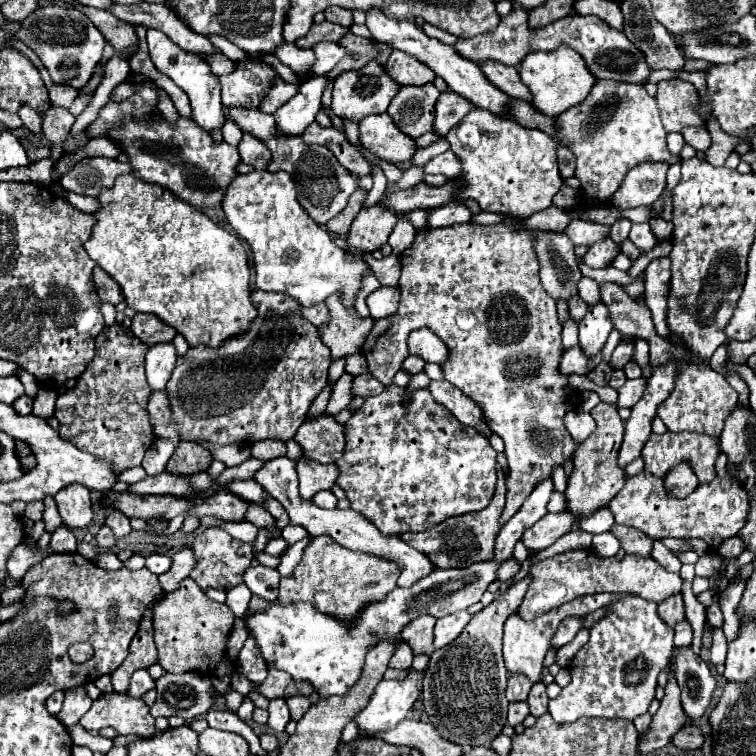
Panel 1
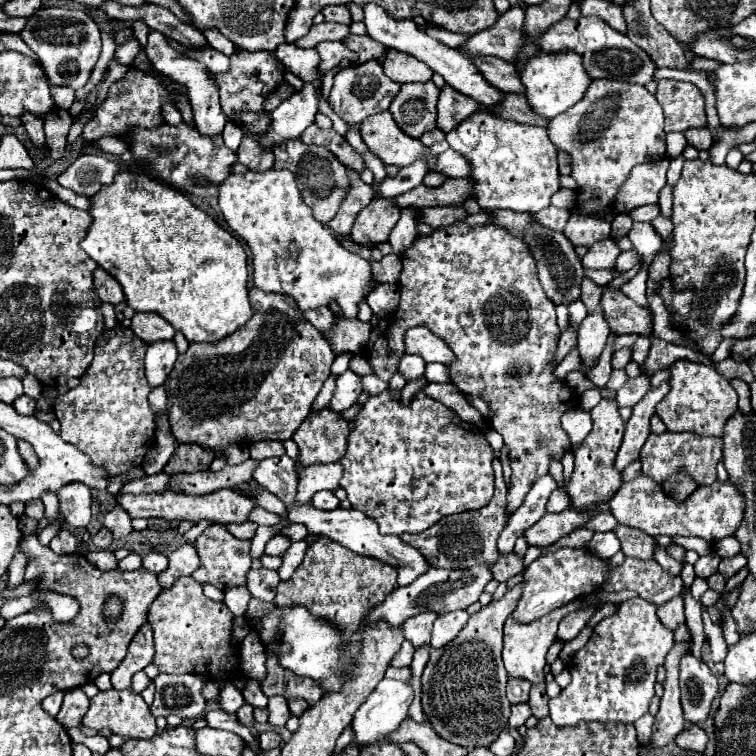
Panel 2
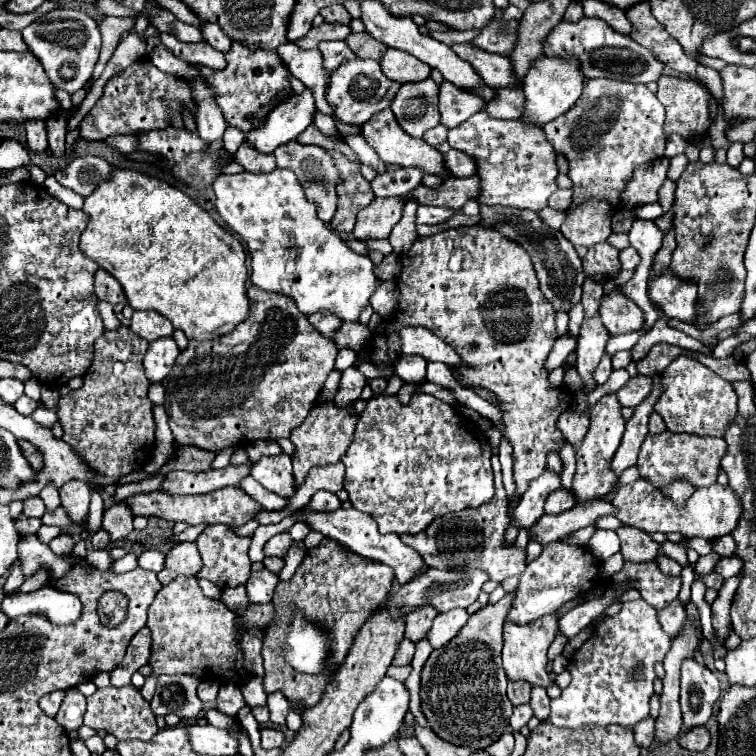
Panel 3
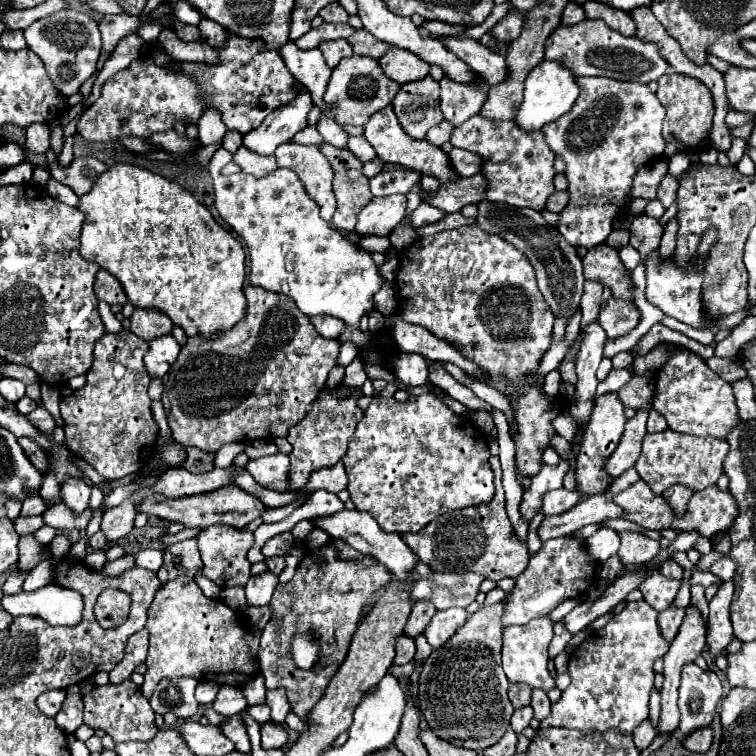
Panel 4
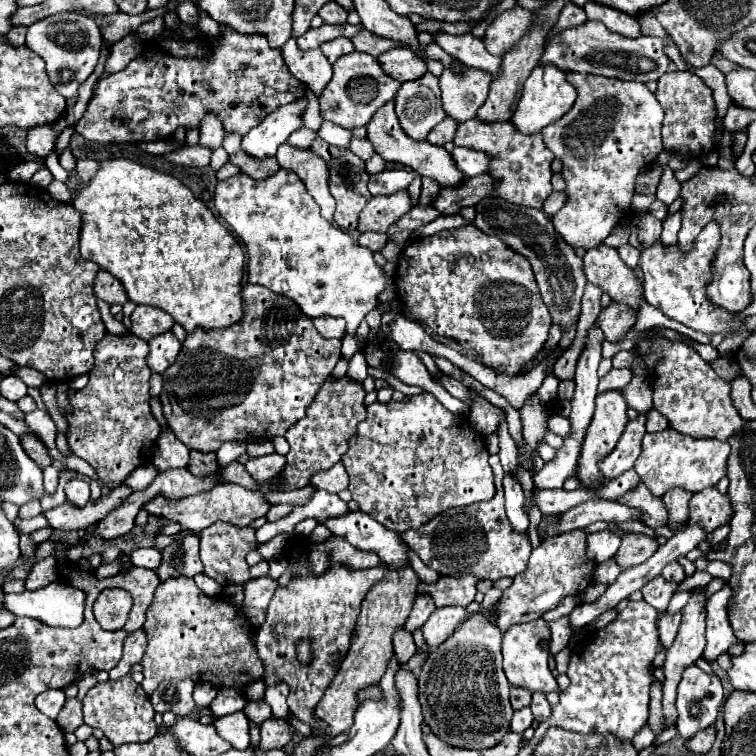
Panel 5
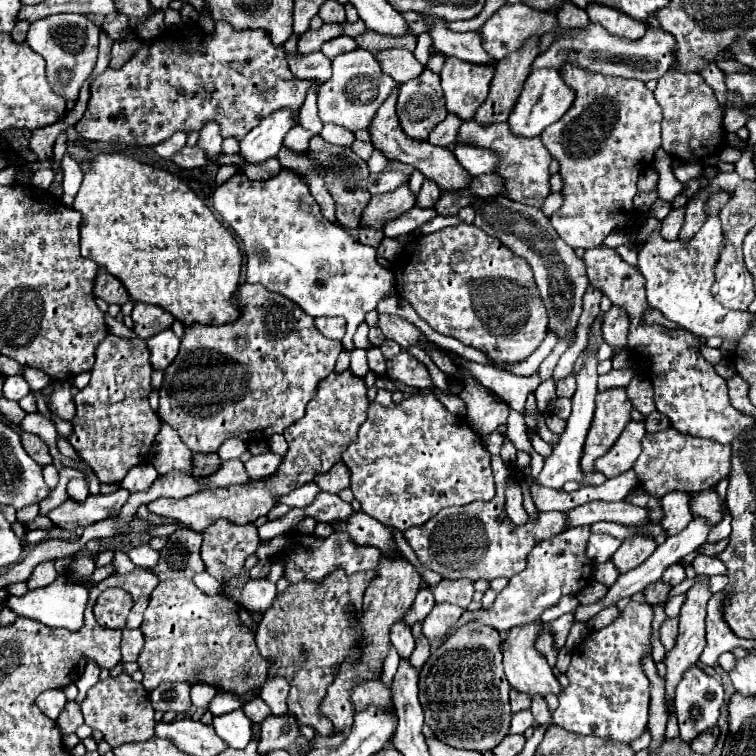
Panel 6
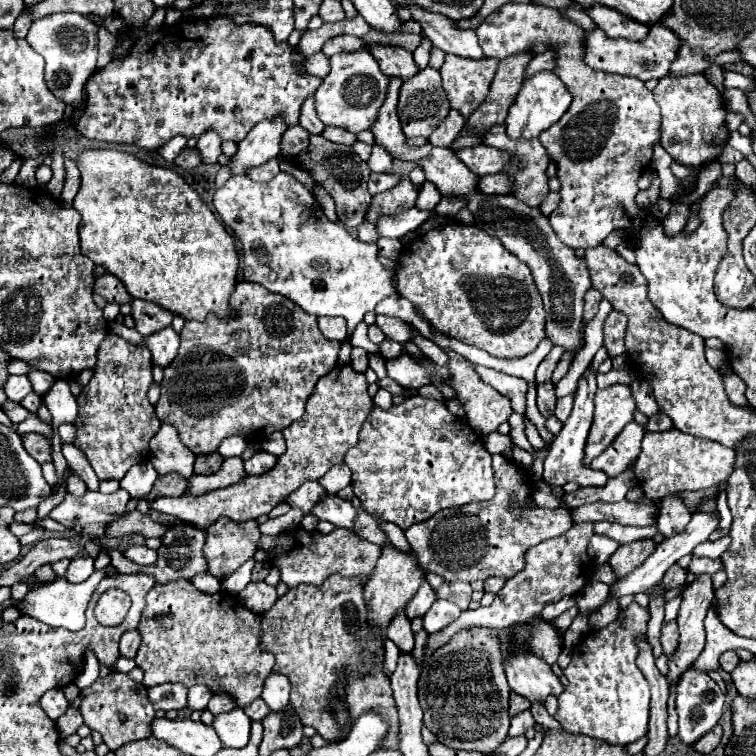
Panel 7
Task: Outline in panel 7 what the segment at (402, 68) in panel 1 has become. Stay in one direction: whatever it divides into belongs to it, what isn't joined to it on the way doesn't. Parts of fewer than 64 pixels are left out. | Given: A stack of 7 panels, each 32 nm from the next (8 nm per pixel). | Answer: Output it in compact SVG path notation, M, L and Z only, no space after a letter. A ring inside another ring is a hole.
M372 46L370 52L372 52L376 62L380 64L380 70L386 76L396 76L400 80L408 80L408 78L412 78L414 74L420 72L416 62L412 58L406 58L406 50L404 48Z

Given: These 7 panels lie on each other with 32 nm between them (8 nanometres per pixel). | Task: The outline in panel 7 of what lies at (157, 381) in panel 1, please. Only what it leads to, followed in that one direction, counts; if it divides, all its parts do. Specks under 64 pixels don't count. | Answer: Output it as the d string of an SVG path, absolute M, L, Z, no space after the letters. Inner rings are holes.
M168 326L168 328L164 328L162 332L156 332L156 334L148 336L148 338L144 340L144 344L146 344L146 348L152 352L152 364L154 364L154 366L160 366L160 368L166 368L166 366L174 360L176 352L178 352L180 338L178 338L178 334Z

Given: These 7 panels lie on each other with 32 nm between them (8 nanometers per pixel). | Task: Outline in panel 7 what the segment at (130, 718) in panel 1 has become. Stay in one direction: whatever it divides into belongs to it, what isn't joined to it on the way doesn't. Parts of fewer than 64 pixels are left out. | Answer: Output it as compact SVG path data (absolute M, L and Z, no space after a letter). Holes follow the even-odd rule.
M108 674L106 678L98 678L82 696L82 704L80 704L80 712L84 716L84 724L90 726L92 730L98 730L104 738L104 742L108 744L110 750L116 750L120 748L122 744L126 742L134 742L134 740L144 740L152 734L152 720L154 720L154 708L148 700L148 694L146 694L146 688L144 684L136 684L128 674Z

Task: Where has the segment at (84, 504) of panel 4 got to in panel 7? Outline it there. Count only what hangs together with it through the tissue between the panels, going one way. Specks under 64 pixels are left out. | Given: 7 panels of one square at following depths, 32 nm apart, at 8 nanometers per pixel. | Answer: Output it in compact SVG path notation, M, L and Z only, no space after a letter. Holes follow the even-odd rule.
M70 476L68 482L66 482L66 488L68 488L68 492L72 492L74 496L84 496L84 492L88 490L86 484L84 484L78 476Z

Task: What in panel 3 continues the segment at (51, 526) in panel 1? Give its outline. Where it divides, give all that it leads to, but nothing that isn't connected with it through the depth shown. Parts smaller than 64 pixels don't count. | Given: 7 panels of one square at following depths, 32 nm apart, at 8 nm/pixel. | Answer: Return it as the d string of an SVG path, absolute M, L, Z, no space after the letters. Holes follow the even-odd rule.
M50 484L44 486L44 490L40 492L40 498L44 500L46 504L46 512L54 512L58 506L60 506L60 496L58 496L58 490L54 490Z

